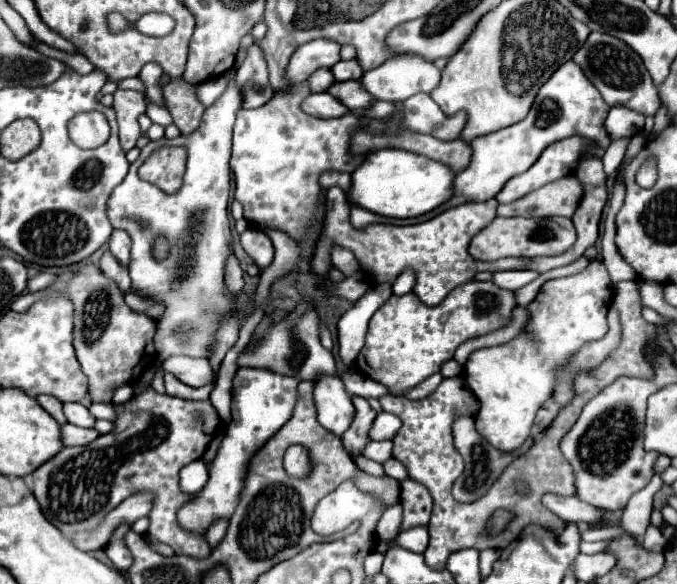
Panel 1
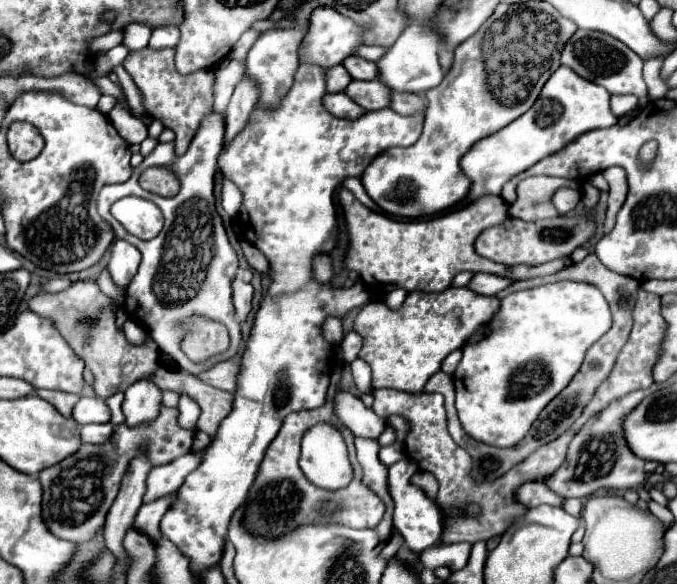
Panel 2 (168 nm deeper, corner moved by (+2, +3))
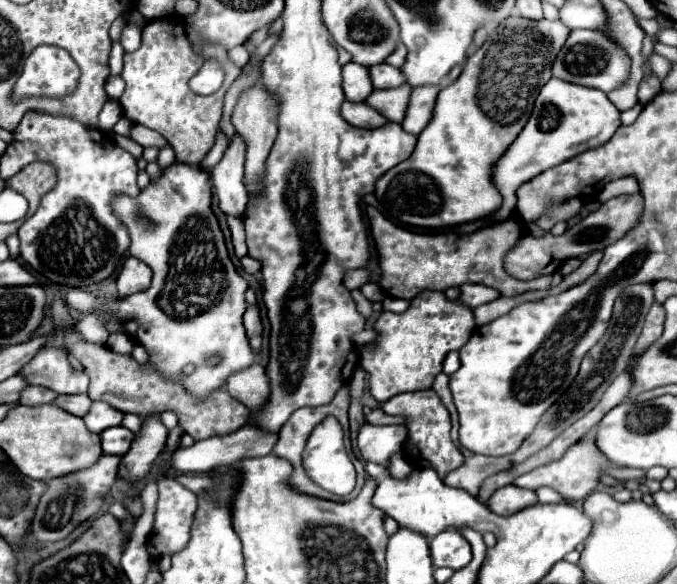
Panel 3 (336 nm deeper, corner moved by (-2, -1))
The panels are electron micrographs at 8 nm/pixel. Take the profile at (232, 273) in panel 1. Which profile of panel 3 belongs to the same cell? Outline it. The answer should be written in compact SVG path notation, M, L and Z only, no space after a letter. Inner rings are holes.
M249 305L247 307L247 311L243 315L243 323L245 323L245 329L247 329L247 337L249 337L251 347L253 349L259 349L263 327L261 327L261 321L259 321L259 309L257 309L257 305Z

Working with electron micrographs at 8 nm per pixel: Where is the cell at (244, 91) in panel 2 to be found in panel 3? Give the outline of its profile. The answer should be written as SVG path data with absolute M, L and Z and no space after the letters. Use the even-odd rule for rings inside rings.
M233 135L223 159L211 169L213 187L219 199L219 209L225 215L243 215L247 203L247 189L243 185L245 147L241 147L241 135Z

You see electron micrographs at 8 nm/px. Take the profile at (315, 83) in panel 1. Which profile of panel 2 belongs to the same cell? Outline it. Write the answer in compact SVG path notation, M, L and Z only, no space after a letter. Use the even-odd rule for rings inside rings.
M337 65L327 71L327 91L329 93L339 93L345 91L345 87L351 83L351 75L343 65Z

